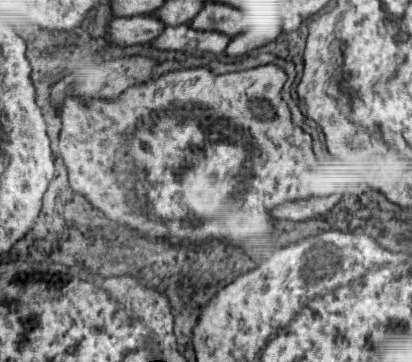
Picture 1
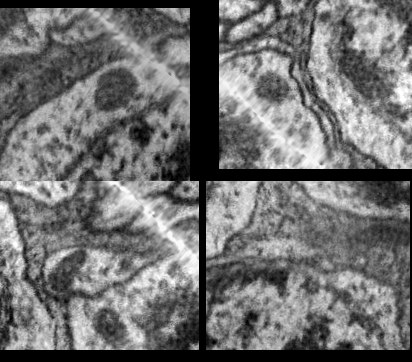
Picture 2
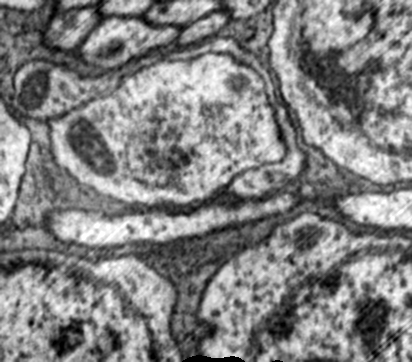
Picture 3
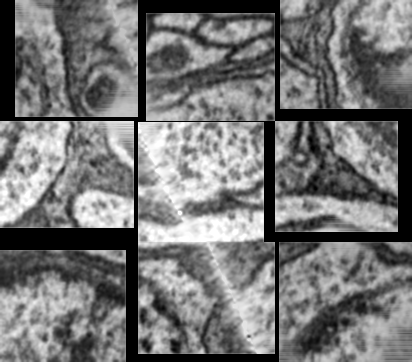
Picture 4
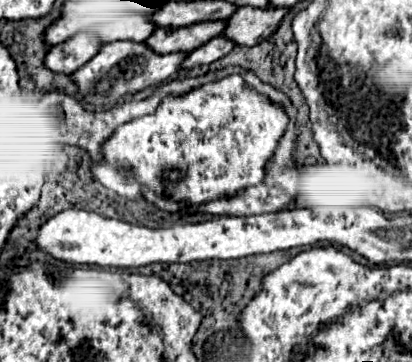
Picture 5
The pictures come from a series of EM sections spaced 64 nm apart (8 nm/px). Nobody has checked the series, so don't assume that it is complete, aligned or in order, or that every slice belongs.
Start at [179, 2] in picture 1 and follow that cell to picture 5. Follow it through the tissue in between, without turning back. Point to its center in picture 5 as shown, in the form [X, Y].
[131, 27]

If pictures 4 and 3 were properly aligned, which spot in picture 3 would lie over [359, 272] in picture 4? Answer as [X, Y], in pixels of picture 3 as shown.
[325, 254]

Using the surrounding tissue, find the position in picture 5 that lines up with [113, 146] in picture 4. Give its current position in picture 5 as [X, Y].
[90, 169]

